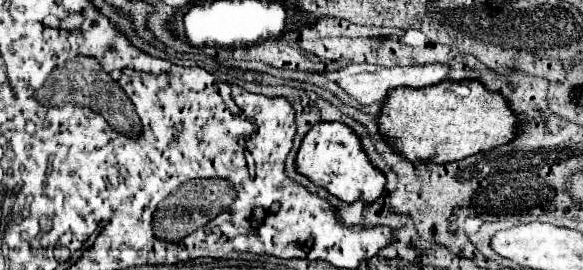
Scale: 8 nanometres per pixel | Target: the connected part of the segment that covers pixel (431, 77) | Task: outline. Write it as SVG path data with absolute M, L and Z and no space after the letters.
M345 65L343 69L337 71L337 79L335 83L355 101L359 101L361 105L373 105L379 103L387 97L387 91L397 89L397 87L427 87L427 85L435 85L443 79L447 79L449 67L447 65L423 65L423 67L379 67L379 65Z

